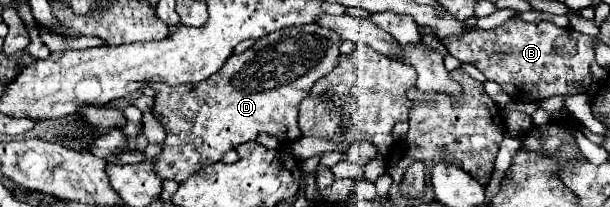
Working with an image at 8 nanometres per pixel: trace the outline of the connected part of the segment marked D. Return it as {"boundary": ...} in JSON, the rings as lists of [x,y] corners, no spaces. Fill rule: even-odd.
{"boundary":[[[318,23],[284,27],[264,35],[244,53],[230,55],[220,71],[200,83],[182,83],[176,87],[166,83],[150,83],[150,87],[154,87],[156,91],[152,115],[162,123],[166,131],[162,153],[154,157],[154,173],[162,179],[178,179],[178,183],[182,183],[200,167],[220,161],[226,151],[246,141],[256,141],[256,137],[262,133],[278,137],[286,143],[296,141],[300,135],[296,121],[298,103],[304,99],[304,95],[308,95],[310,87],[320,77],[328,75],[332,67],[338,65],[342,41],[344,39],[336,31],[328,31]]]}

